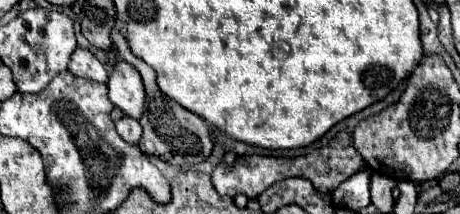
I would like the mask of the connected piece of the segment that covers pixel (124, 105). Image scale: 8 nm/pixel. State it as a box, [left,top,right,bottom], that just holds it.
[108,61,144,119]

